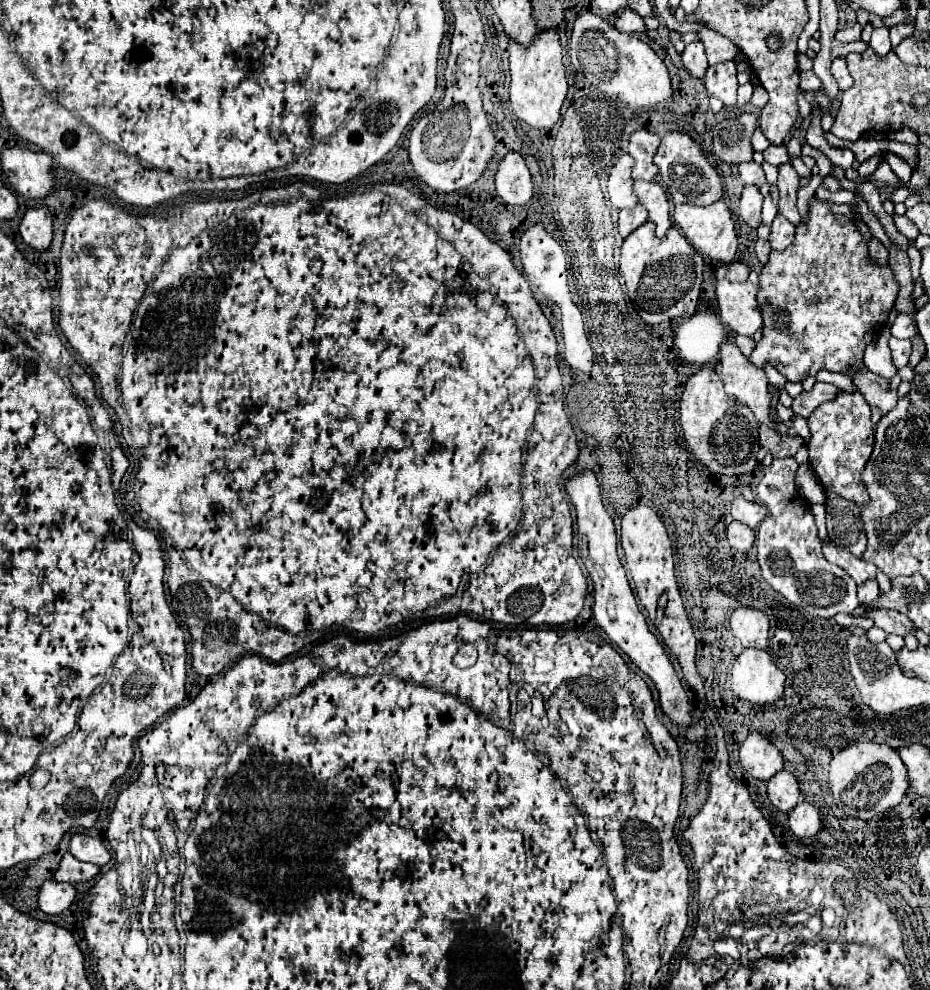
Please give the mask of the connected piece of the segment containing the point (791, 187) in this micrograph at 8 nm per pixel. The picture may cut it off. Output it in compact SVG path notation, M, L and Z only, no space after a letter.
M791 164L779 166L777 188L779 188L779 212L787 220L791 220L793 224L799 224L801 216L799 216L799 210L795 206L797 190L799 190L799 174L795 172L795 168Z

